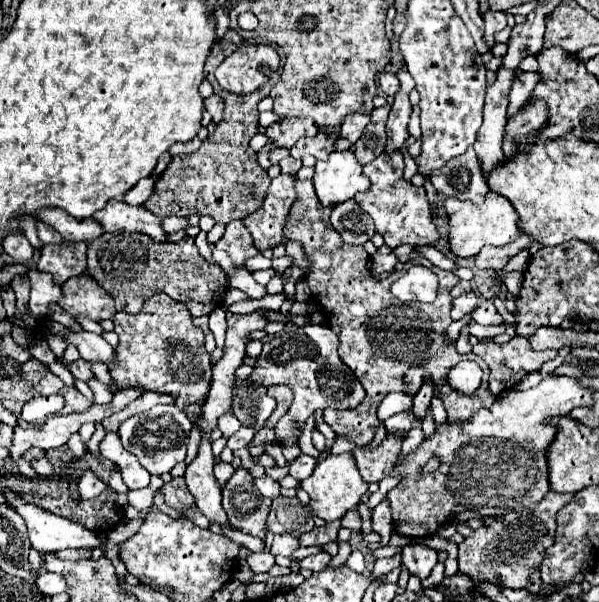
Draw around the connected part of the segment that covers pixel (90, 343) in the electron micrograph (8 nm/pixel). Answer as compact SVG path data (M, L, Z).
M65 330L61 334L61 338L67 342L67 344L73 344L77 346L81 358L89 360L89 362L111 362L113 360L113 348L99 336L99 334L93 334L93 332L85 332L85 330L79 330L79 332L73 332L73 330Z

